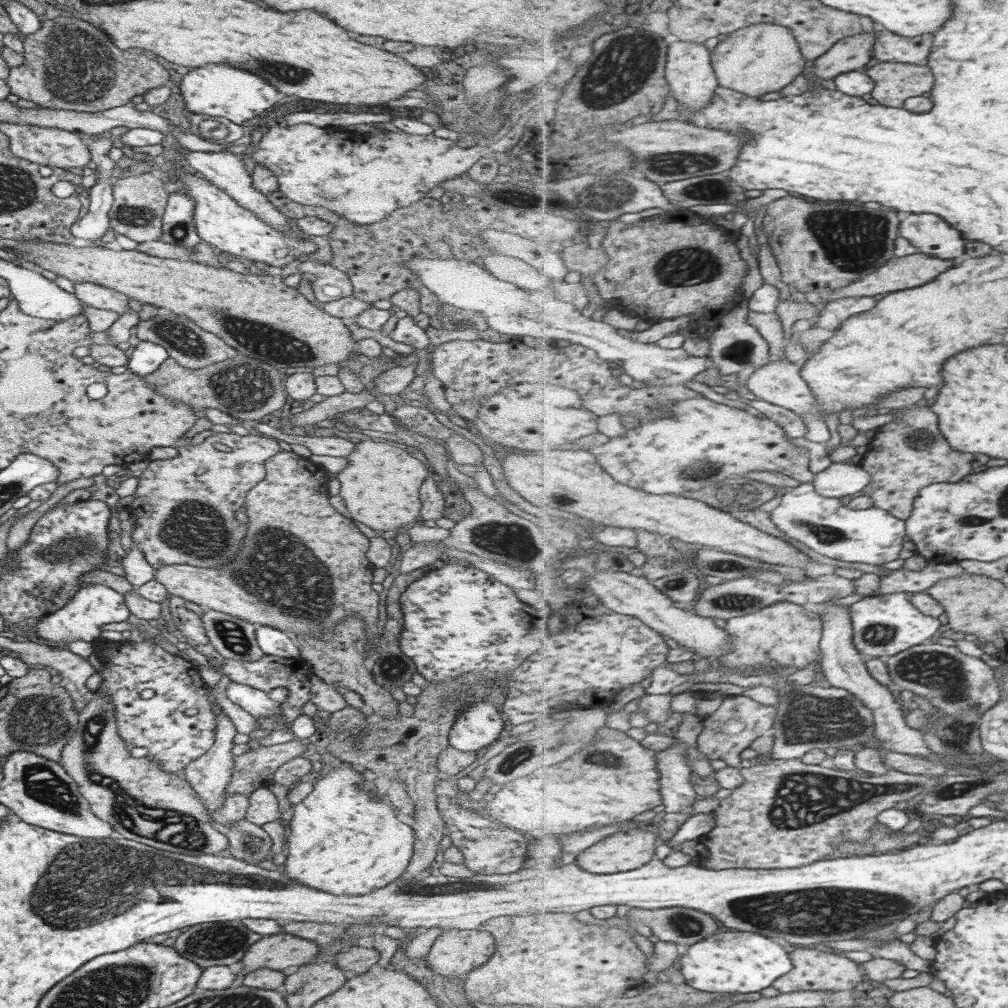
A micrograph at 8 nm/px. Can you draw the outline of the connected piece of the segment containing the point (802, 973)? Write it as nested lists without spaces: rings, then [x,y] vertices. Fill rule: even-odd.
[[[791,946],[791,959],[795,964],[791,974],[785,974],[783,978],[779,978],[779,982],[775,982],[775,988],[781,992],[801,992],[801,990],[848,990],[851,992],[866,979],[862,965],[845,956],[834,954],[829,949],[821,950],[815,946],[799,948]]]

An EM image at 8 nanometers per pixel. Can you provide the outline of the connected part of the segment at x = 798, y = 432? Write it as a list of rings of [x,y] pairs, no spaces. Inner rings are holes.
[[[762,399],[745,402],[743,405],[751,405],[757,411],[761,412],[764,417],[771,418],[773,422],[779,423],[791,438],[803,439],[803,436],[809,432],[807,424],[798,413],[792,412],[787,408],[771,404]]]

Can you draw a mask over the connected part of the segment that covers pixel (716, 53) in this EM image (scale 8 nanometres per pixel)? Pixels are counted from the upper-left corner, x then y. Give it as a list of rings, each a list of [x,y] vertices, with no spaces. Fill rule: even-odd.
[[[759,23],[736,30],[712,50],[712,65],[720,86],[752,97],[783,90],[808,70],[807,61],[801,54],[794,32],[788,26],[773,23]]]

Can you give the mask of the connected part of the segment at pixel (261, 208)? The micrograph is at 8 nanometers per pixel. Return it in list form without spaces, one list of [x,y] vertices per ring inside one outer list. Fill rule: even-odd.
[[[189,151],[187,155],[181,157],[186,160],[185,163],[192,167],[192,171],[206,178],[211,184],[218,186],[221,190],[225,191],[239,206],[250,210],[257,218],[261,218],[269,226],[272,226],[277,232],[283,234],[293,235],[286,227],[290,218],[285,217],[281,212],[275,209],[275,206],[269,202],[267,196],[261,194],[251,182],[251,173],[245,170],[245,166],[241,163],[240,158],[231,151]]]

